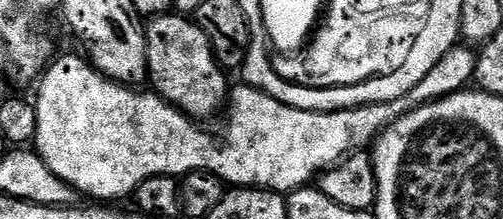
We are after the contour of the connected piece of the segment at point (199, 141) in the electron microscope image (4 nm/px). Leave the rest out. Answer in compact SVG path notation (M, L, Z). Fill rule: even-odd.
M458 45L450 49L446 55L439 61L439 65L431 68L431 73L427 73L427 77L423 77L423 81L419 81L419 85L415 85L415 89L411 89L403 97L399 97L390 103L364 103L362 107L348 107L346 111L304 111L303 109L295 109L288 107L286 103L281 103L275 97L271 97L260 87L250 87L248 85L234 86L231 94L227 99L227 112L229 111L229 120L225 123L225 132L216 139L209 131L204 131L200 122L194 121L190 116L184 115L179 108L162 99L160 95L152 90L134 89L132 86L116 83L115 80L109 79L101 74L88 58L77 55L65 55L54 58L49 66L45 68L40 76L39 84L41 88L37 91L35 102L37 104L37 116L39 117L39 125L37 126L37 137L35 140L35 150L41 159L51 169L51 173L55 173L62 181L71 184L78 191L90 195L93 201L113 201L109 199L121 199L124 195L132 196L139 185L143 185L143 181L147 181L156 175L171 175L174 177L184 177L193 171L210 171L215 173L223 180L226 185L238 187L259 187L276 191L278 193L288 193L290 191L298 191L300 187L312 184L322 173L331 167L336 167L346 155L353 154L354 151L363 151L372 148L377 139L381 136L382 131L389 127L400 115L405 115L409 111L414 111L417 107L422 107L424 103L433 103L437 99L442 99L448 95L454 95L457 91L466 90L474 82L473 74L477 68L477 51L469 45Z

